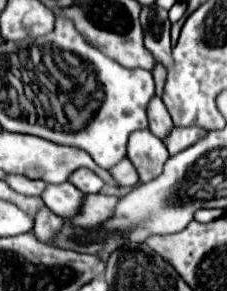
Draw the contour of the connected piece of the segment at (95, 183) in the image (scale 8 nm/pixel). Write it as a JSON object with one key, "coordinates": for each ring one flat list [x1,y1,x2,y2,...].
{"coordinates":[[81,168,79,172,73,172,69,182,75,184,83,194,99,192,99,190,105,186,105,182,103,182,95,172,91,172,91,170,87,170,87,168]]}

